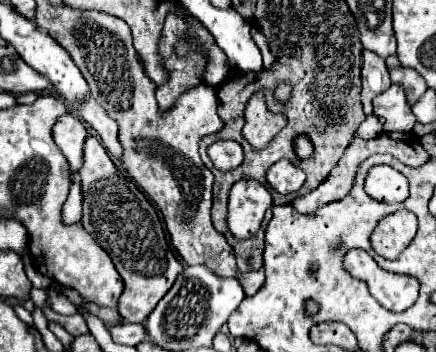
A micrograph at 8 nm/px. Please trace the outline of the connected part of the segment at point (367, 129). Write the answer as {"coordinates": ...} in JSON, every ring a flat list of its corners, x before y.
{"coordinates":[[370,115,370,117,366,117,366,121,358,127,356,137,364,139,364,141,370,141,370,139,378,137,378,133,382,133,382,125,380,125,380,121,378,121,374,115]]}

